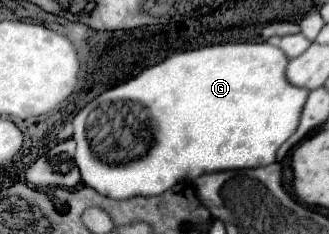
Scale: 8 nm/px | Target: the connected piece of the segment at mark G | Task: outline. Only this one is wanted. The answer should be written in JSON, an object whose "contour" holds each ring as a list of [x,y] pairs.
{"contour":[[[227,43],[173,53],[165,61],[143,69],[137,77],[111,87],[89,101],[73,117],[77,143],[75,163],[83,183],[109,199],[161,195],[179,181],[193,181],[205,173],[255,169],[275,163],[275,153],[299,125],[307,89],[293,89],[283,77],[287,57],[269,43]]]}

